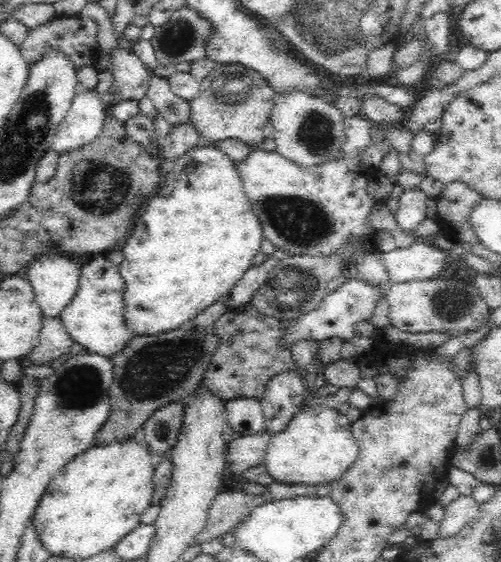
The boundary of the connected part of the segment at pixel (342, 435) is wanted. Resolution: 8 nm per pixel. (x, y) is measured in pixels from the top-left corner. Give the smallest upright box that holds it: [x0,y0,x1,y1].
[263,405,359,486]

